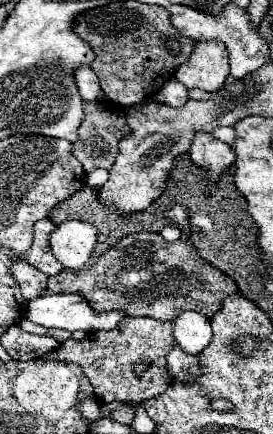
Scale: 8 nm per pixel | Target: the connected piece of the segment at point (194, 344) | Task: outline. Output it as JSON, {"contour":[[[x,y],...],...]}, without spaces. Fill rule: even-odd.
{"contour":[[[182,312],[174,322],[176,344],[186,354],[200,354],[212,338],[210,320],[202,318],[200,312]]]}

